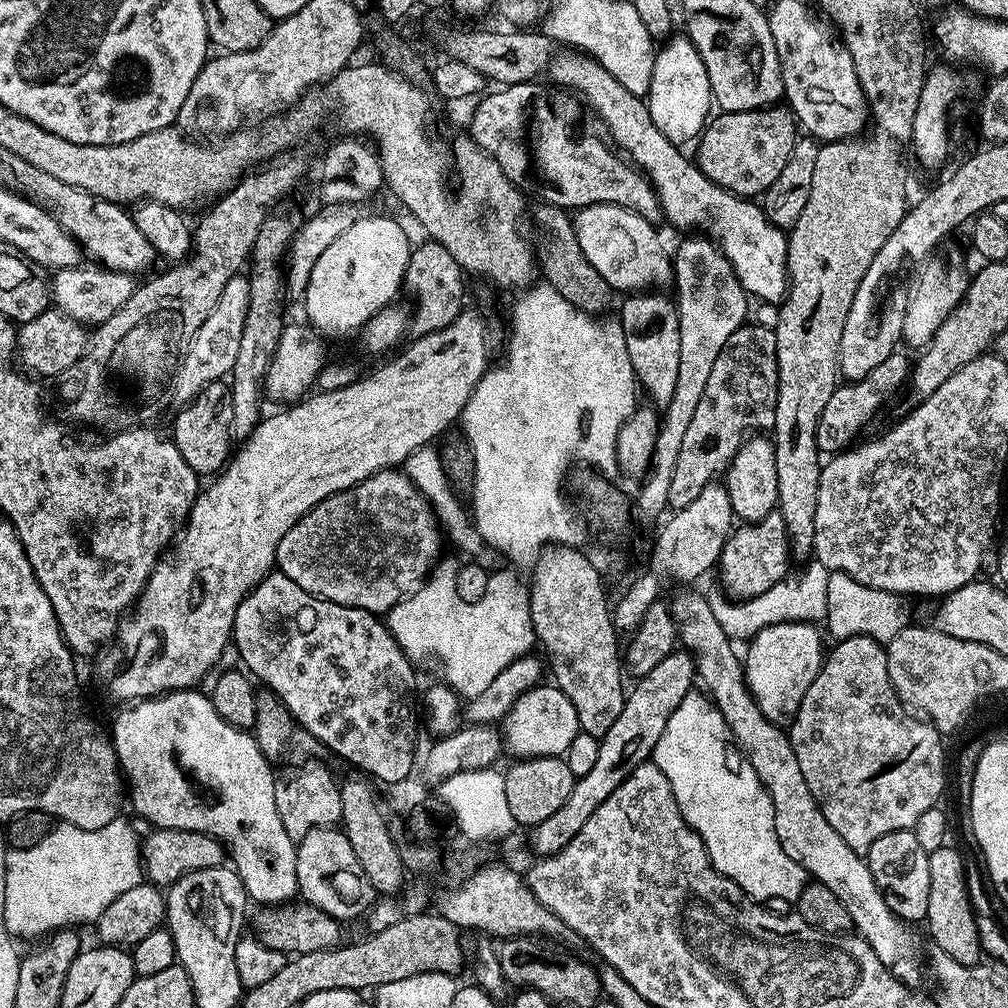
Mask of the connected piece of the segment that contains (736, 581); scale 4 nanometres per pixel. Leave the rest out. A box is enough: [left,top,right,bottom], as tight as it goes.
[718,510,790,601]

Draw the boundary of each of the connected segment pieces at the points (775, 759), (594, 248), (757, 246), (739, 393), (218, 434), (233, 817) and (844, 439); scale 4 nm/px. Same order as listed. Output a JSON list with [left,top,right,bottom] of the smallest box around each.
[[675,594,926,985],[572,204,674,294],[549,50,788,306],[669,322,778,509],[170,383,234,477],[110,690,298,906],[816,351,910,454]]

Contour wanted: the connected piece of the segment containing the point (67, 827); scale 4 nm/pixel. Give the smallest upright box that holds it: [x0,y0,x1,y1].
[2,818,142,938]

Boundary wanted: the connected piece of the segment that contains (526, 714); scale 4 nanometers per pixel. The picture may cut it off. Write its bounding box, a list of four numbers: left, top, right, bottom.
[502,686,580,758]

